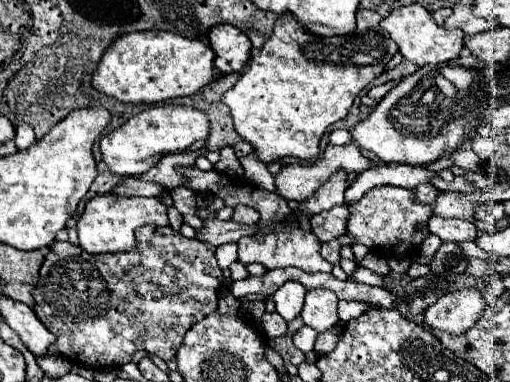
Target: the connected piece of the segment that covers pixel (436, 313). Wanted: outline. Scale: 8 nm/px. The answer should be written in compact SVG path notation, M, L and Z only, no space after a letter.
M460 289L456 293L446 293L424 313L428 327L460 335L468 331L482 315L486 307L484 293L480 289Z

